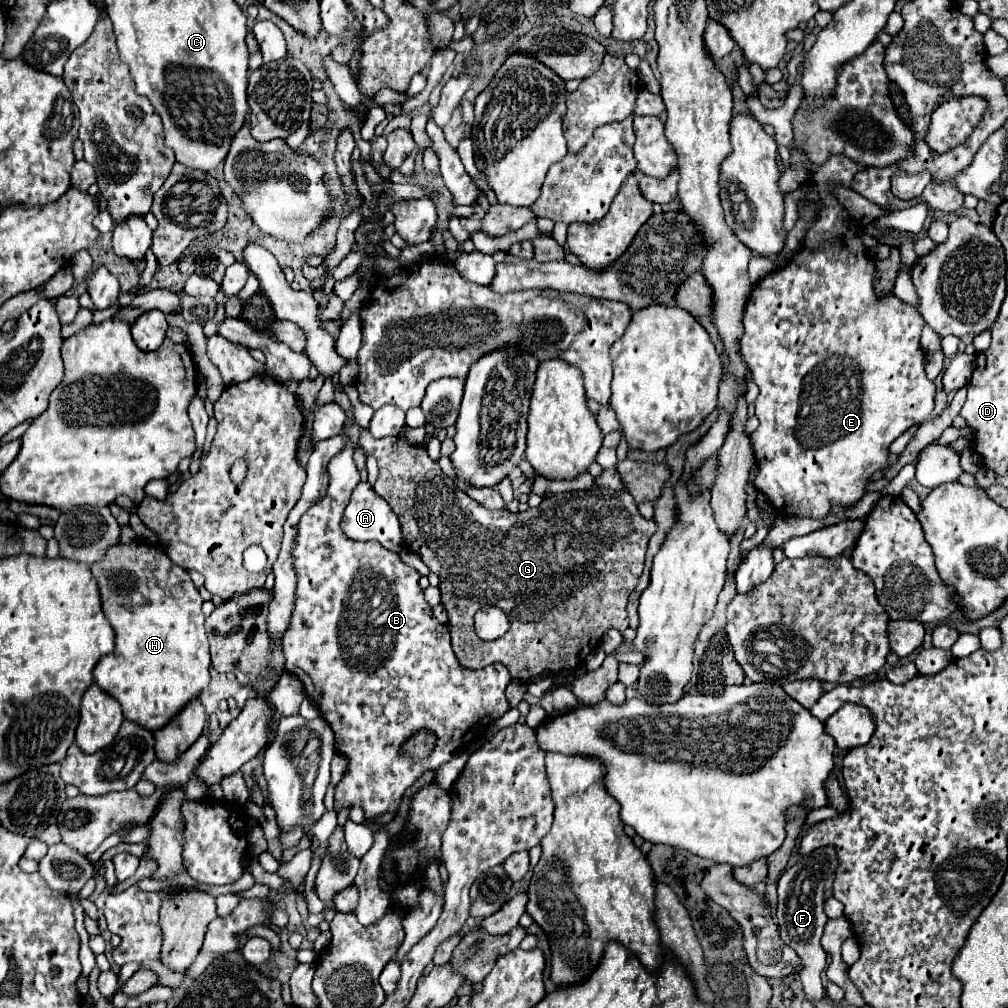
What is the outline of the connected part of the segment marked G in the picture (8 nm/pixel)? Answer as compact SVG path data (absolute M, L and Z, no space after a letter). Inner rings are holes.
M359 427L359 445L363 447L363 451L367 455L375 455L377 461L379 461L379 477L373 485L375 493L381 495L393 509L393 513L399 517L401 521L401 531L403 531L403 541L407 547L411 547L411 551L415 555L421 557L421 561L429 567L431 573L437 573L439 575L439 591L441 591L441 603L443 607L447 609L447 615L449 615L449 621L447 621L447 627L449 627L449 633L451 633L451 643L453 643L453 651L459 659L459 663L467 669L483 669L491 663L503 663L511 677L513 679L519 679L519 681L529 681L541 673L557 673L557 671L563 671L563 669L577 669L581 667L581 663L587 659L587 655L591 655L595 651L595 647L599 645L599 639L601 635L607 631L607 629L617 629L617 631L625 631L627 629L627 613L625 613L625 605L627 605L627 597L629 593L635 589L637 585L637 579L643 571L643 561L645 561L645 553L647 553L647 543L649 539L653 537L653 533L657 531L657 523L653 519L645 519L631 493L627 491L615 491L615 489L605 489L605 487L593 487L593 489L587 489L587 491L571 491L571 493L559 493L559 495L551 495L551 497L545 497L541 501L539 507L535 509L527 509L527 511L519 511L519 513L511 513L507 509L499 509L499 511L491 511L491 509L485 509L483 505L479 505L477 501L473 501L465 491L461 491L455 481L451 477L447 477L441 467L427 455L427 449L425 447L419 447L419 445L411 445L407 441L401 441L399 437L385 437L385 439L373 439L363 427ZM487 605L495 605L495 607L501 607L507 617L509 617L509 631L495 639L495 641L483 641L477 637L475 629L473 629L473 615L477 613L477 609L485 607Z

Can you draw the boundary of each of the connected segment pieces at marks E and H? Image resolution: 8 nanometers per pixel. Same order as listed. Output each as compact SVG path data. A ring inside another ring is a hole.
M831 155L825 163L811 167L811 177L809 177L811 189L801 203L817 207L817 217L811 221L809 229L805 231L803 249L793 257L793 263L787 263L785 267L773 271L771 275L761 279L753 287L753 293L747 301L745 319L743 319L745 335L741 339L741 355L743 355L745 363L751 367L753 381L759 387L759 397L755 401L755 415L759 419L759 427L753 433L753 451L755 451L755 461L757 461L759 471L757 471L753 485L757 487L757 491L761 491L767 497L769 505L775 511L783 511L785 515L799 517L799 519L825 519L835 505L847 509L847 507L853 507L855 503L859 503L861 497L867 493L867 487L871 483L871 475L889 465L889 445L901 433L905 433L909 427L921 425L923 421L931 419L931 413L935 409L935 389L937 387L933 381L929 381L925 377L925 353L921 351L921 345L919 345L925 321L915 307L897 299L893 291L887 295L875 293L875 273L877 273L875 261L869 257L869 249L859 239L859 227L851 219L849 211L835 197L835 187L839 187L839 185L851 187L855 173L859 173L863 169L865 167L861 163L849 159L847 155Z
M141 541L131 545L115 545L115 549L111 549L111 553L107 553L99 565L91 567L91 573L99 581L103 613L115 629L115 651L99 659L93 671L95 683L119 701L125 719L149 731L161 729L189 701L199 697L211 681L211 655L203 629L205 615L201 611L203 599L197 587L191 583L187 571L175 565L159 545L145 545Z

